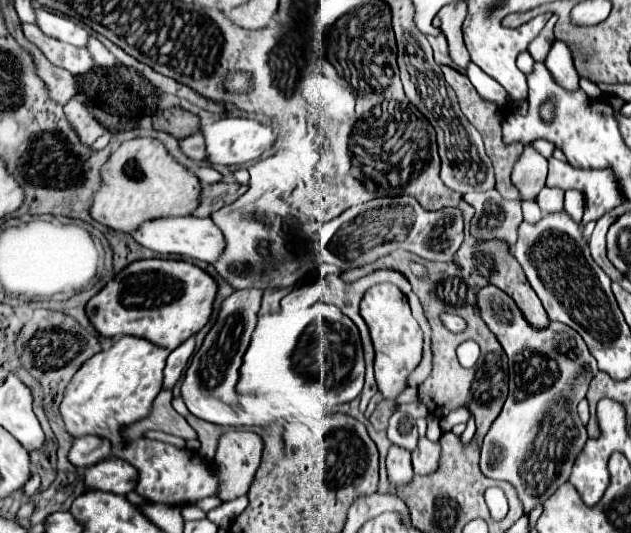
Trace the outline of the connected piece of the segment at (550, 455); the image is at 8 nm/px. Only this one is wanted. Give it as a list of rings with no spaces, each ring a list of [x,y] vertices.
[[[495,286],[477,290],[477,310],[509,358],[509,396],[483,440],[481,472],[513,484],[523,504],[523,516],[527,516],[567,482],[571,466],[589,438],[577,416],[577,404],[585,398],[587,384],[599,368],[573,328],[551,322],[549,328],[537,332],[525,322],[517,304]]]

